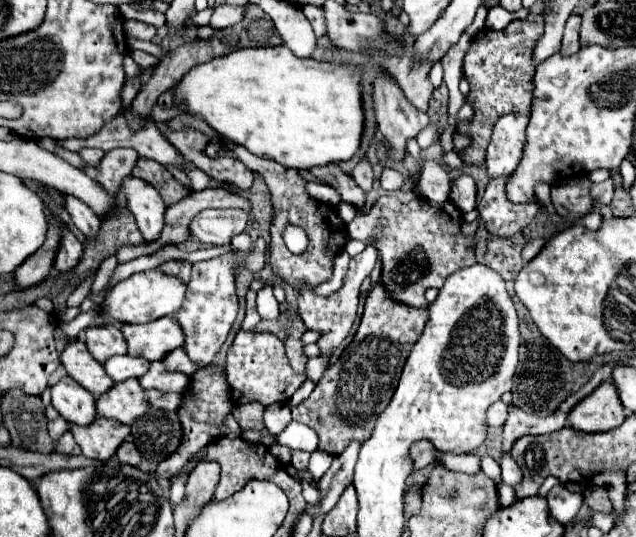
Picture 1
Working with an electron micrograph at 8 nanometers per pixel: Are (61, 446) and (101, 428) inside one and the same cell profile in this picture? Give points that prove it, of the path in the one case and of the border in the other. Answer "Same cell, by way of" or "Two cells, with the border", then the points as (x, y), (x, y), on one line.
Two cells, with the border (69, 430), (72, 432), (72, 435), (74, 436), (76, 443), (78, 443), (78, 445), (80, 446), (81, 454)

